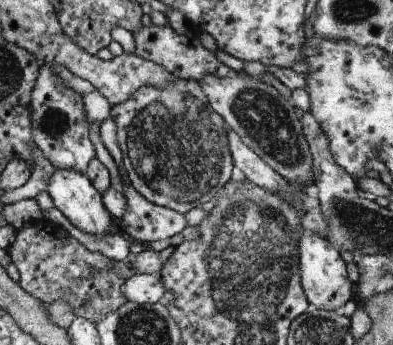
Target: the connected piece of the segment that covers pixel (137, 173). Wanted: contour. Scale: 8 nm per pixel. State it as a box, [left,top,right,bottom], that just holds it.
[110,77,232,215]

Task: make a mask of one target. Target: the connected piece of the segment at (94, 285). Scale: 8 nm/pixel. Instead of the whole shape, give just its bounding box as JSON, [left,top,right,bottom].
[7,218,128,324]

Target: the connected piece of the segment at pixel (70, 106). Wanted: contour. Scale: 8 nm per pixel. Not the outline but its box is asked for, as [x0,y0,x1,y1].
[30,63,96,174]

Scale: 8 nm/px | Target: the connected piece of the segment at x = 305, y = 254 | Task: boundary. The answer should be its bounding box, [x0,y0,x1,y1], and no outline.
[297,231,355,311]

